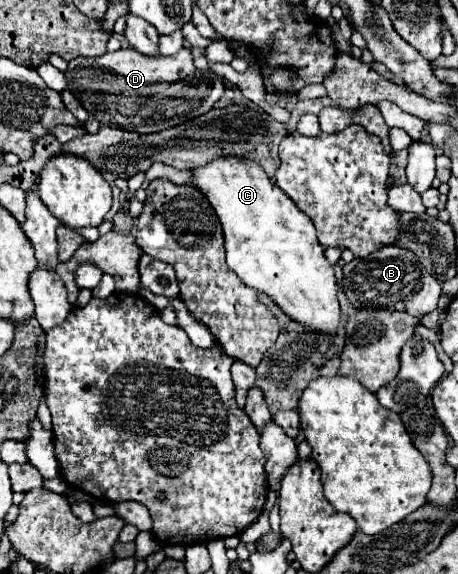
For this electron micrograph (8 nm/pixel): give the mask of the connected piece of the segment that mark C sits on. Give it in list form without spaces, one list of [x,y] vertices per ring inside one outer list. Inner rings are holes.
[[[225,157],[193,169],[197,185],[223,225],[227,265],[255,291],[263,291],[293,321],[327,337],[337,335],[341,319],[337,279],[325,259],[311,219],[253,161]]]

